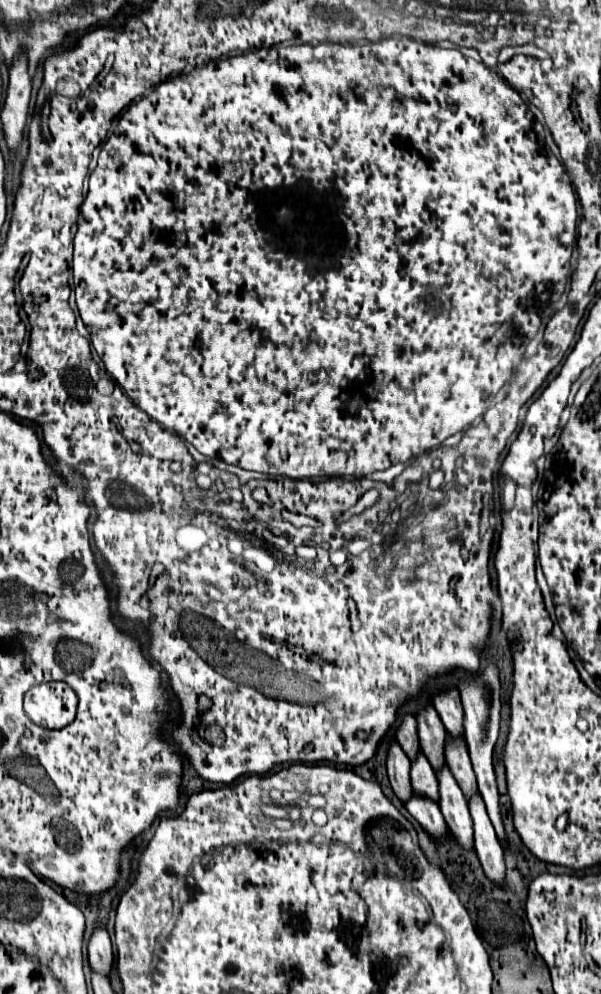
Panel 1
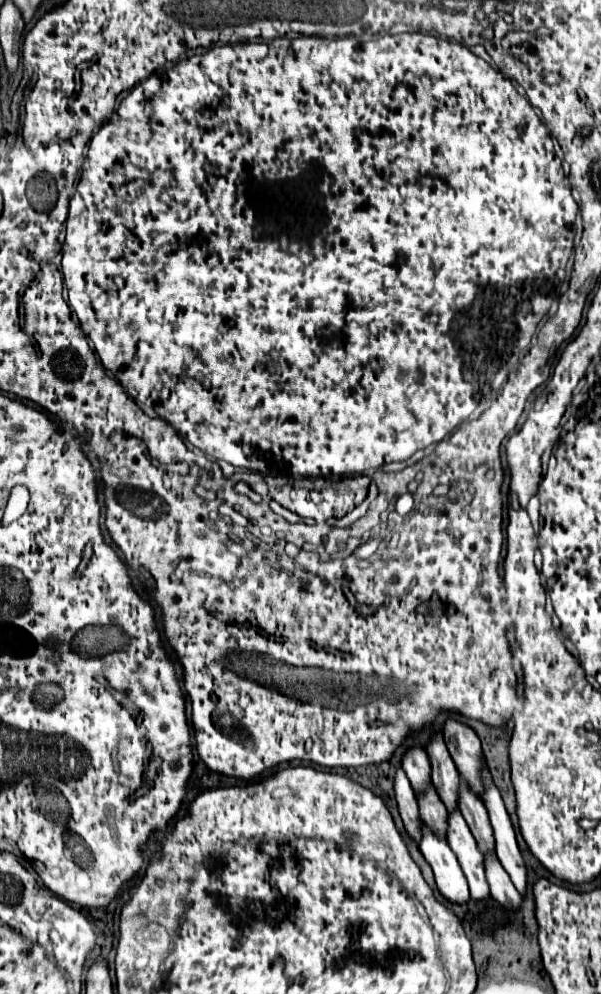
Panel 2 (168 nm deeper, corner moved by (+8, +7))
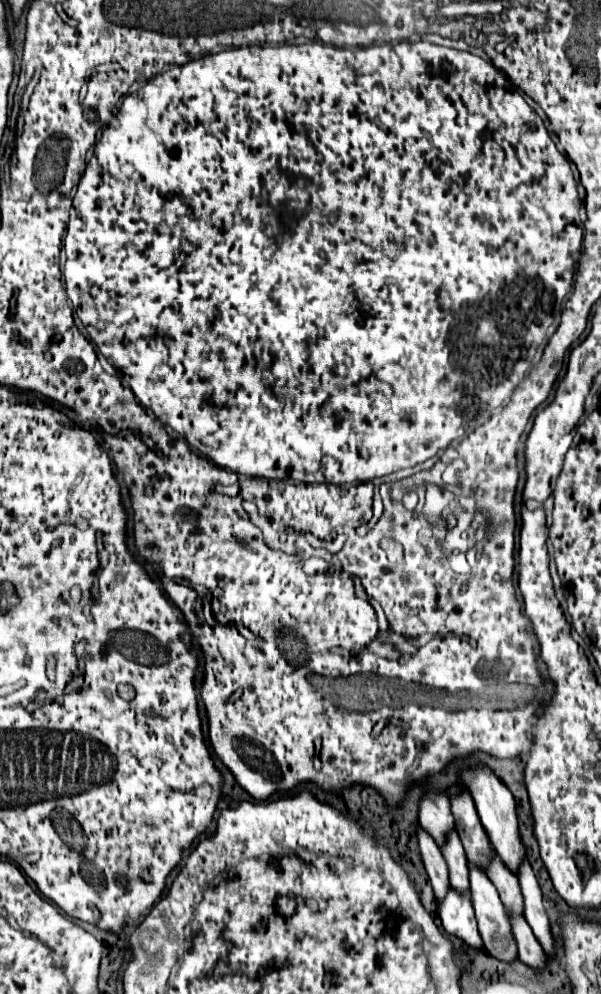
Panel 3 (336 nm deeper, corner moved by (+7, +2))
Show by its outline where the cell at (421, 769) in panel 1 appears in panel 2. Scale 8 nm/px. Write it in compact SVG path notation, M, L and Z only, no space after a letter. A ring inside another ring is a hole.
M429 787L429 791L425 795L417 797L419 801L419 811L421 811L421 819L427 821L427 825L431 825L431 829L435 829L435 833L447 833L447 809L443 805L443 801L439 799L439 795L435 793L433 787Z

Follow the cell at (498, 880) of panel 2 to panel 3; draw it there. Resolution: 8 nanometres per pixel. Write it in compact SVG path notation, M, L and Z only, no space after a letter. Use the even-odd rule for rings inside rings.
M508 914L508 920L512 926L514 940L518 944L520 960L524 964L528 964L530 968L542 968L546 962L546 954L544 954L540 942L536 940L536 936L532 934L532 928L524 920L524 916L522 914Z

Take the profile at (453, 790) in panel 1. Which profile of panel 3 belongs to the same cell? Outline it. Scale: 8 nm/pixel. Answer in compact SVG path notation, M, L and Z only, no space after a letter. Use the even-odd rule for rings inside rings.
M468 862L468 870L470 870L472 904L476 910L478 930L482 934L484 948L490 956L502 962L512 962L514 958L518 958L516 942L512 942L508 916L498 896L498 890L478 864Z

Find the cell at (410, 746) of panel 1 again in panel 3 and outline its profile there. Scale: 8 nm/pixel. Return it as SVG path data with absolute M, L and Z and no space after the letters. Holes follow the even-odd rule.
M426 792L420 800L418 822L420 826L424 826L424 830L428 830L428 834L432 834L436 844L440 844L440 834L454 828L448 796L444 792Z

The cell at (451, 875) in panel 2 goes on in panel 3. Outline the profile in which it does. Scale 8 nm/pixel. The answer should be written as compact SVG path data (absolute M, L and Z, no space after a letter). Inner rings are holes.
M448 888L448 894L440 902L438 914L448 934L462 938L468 946L482 948L482 938L476 926L474 908L468 892L458 892L454 888Z

